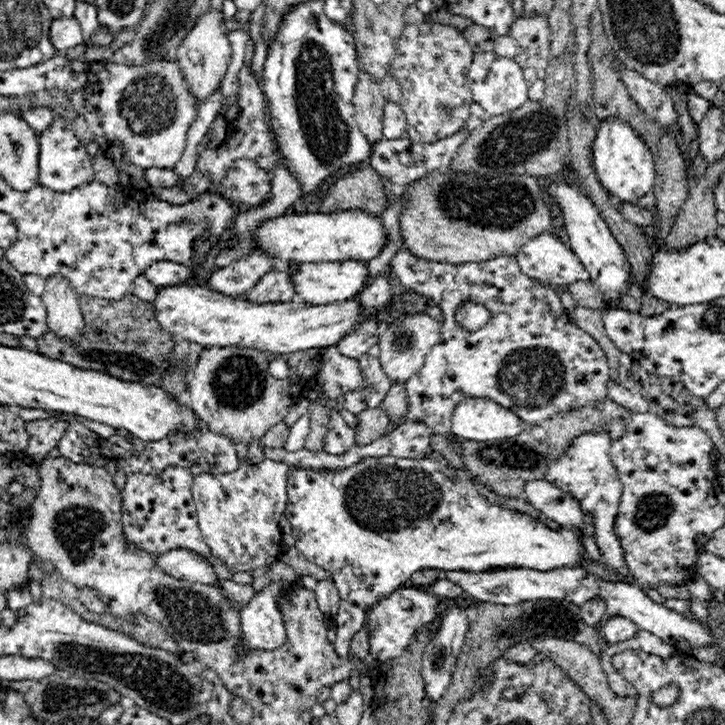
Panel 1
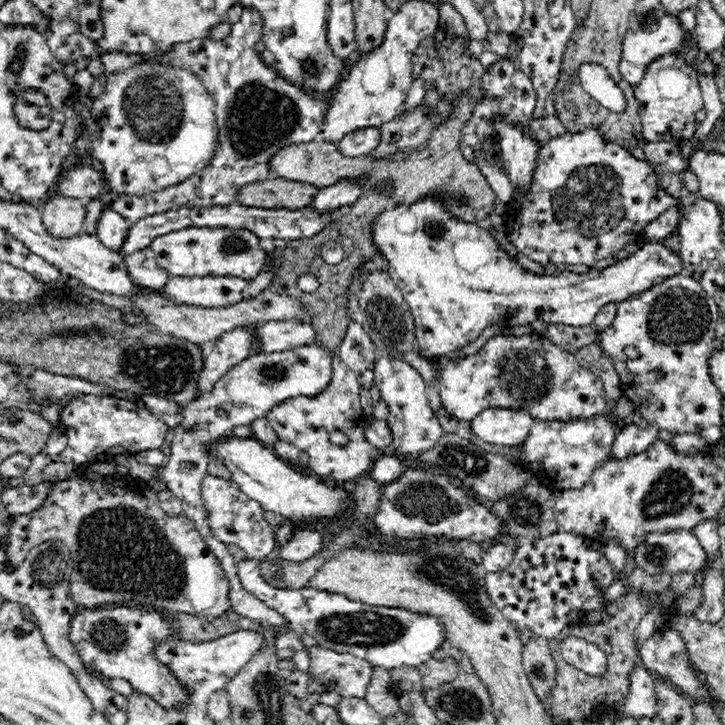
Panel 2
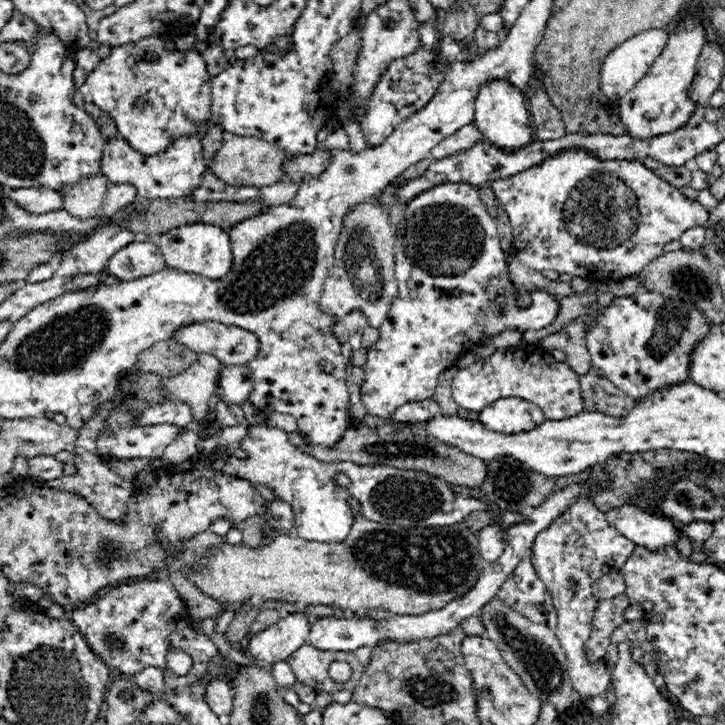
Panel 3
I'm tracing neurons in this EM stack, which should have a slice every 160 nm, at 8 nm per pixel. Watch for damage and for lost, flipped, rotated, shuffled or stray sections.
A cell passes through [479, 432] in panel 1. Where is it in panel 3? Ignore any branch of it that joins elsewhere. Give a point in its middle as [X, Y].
[508, 416]

